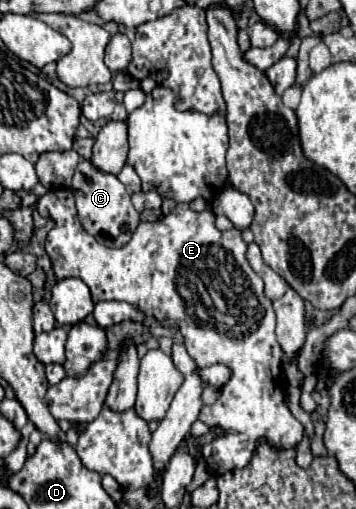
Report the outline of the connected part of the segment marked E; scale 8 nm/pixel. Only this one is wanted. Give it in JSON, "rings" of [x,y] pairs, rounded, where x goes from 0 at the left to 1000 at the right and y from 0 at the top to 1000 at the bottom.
{"rings":[[[149,371],[149,375],[126,379],[126,383],[110,391],[110,399],[104,399],[104,415],[110,415],[110,418],[138,418],[138,426],[154,434],[154,446],[149,446],[149,450],[138,454],[138,462],[132,462],[126,489],[132,489],[132,501],[138,501],[138,509],[143,509],[143,521],[149,521],[149,528],[154,528],[154,548],[160,548],[160,552],[188,548],[188,544],[216,544],[216,548],[239,552],[244,564],[256,568],[256,583],[261,583],[267,595],[329,587],[329,591],[357,591],[357,595],[368,595],[368,599],[385,599],[407,619],[447,627],[458,639],[503,642],[508,654],[514,654],[514,666],[520,666],[514,678],[525,682],[531,697],[553,709],[553,717],[581,721],[581,717],[604,717],[604,713],[632,713],[632,717],[649,721],[654,737],[649,737],[649,745],[621,760],[615,784],[610,784],[598,796],[570,800],[570,804],[565,804],[565,815],[559,815],[559,823],[565,823],[587,843],[604,843],[604,839],[626,843],[626,855],[604,859],[604,862],[587,866],[581,874],[570,874],[570,902],[576,902],[576,910],[581,910],[581,917],[587,917],[587,929],[593,929],[598,937],[615,937],[615,933],[626,933],[626,929],[638,929],[638,925],[649,925],[649,921],[666,921],[666,917],[688,917],[688,914],[711,902],[711,890],[722,886],[728,866],[744,866],[744,870],[756,870],[756,874],[767,874],[767,878],[778,878],[778,882],[829,882],[829,878],[840,874],[840,866],[846,866],[846,859],[851,859],[851,835],[817,815],[817,807],[812,807],[806,796],[801,796],[801,760],[806,760],[806,752],[801,752],[801,737],[795,737],[795,725],[789,725],[795,690],[789,690],[789,682],[784,682],[784,674],[778,674],[778,666],[772,666],[767,591],[739,576],[739,548],[733,548],[733,544],[711,532],[711,525],[699,521],[699,509],[694,509],[694,501],[688,501],[688,497],[694,497],[694,477],[677,470],[677,458],[671,458],[666,450],[615,454],[615,450],[604,450],[604,442],[598,442],[598,415],[593,415],[593,411],[576,411],[576,415],[553,418],[553,415],[531,411],[525,399],[497,399],[497,407],[492,407],[475,422],[463,422],[463,426],[452,426],[452,430],[441,430],[441,434],[430,434],[430,438],[396,434],[390,446],[385,446],[385,454],[374,458],[374,470],[368,470],[351,485],[340,485],[340,489],[312,489],[312,485],[284,481],[261,462],[239,458],[228,434],[216,434],[216,407],[211,407],[211,395],[205,395],[205,379],[199,379],[194,371]]]}

